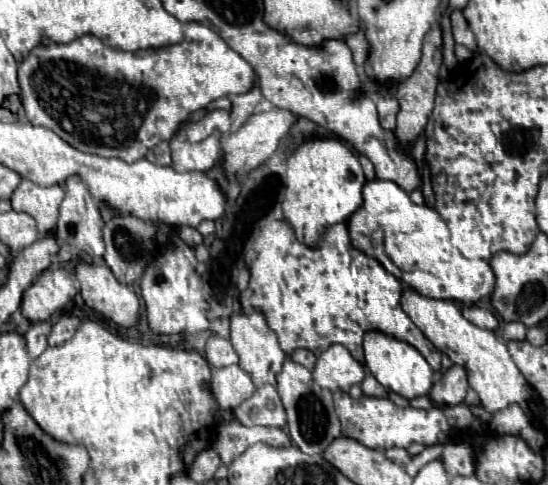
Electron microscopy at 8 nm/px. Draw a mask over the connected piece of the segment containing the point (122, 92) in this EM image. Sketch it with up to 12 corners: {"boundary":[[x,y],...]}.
{"boundary":[[94,35],[18,67],[32,125],[144,159],[190,113],[246,93],[222,37],[122,53]]}

